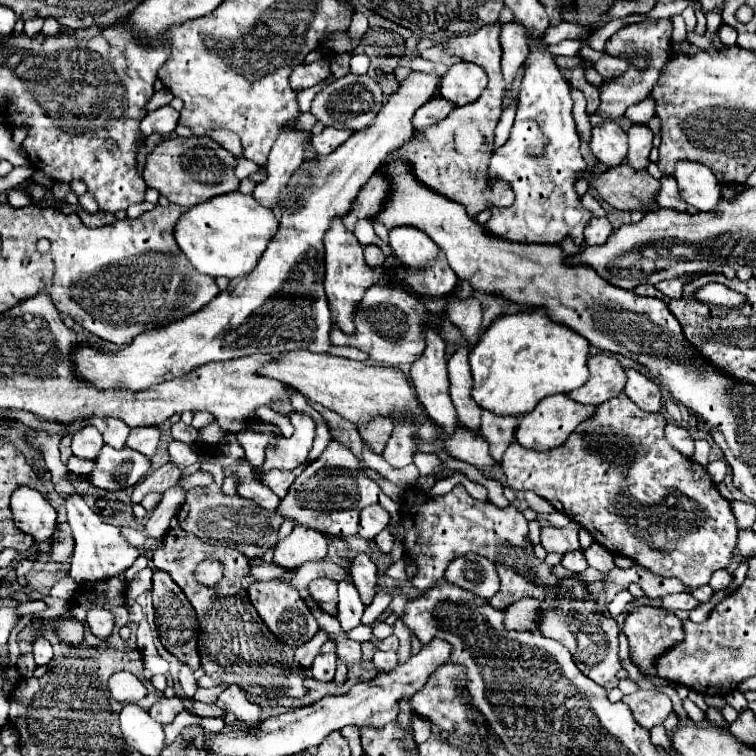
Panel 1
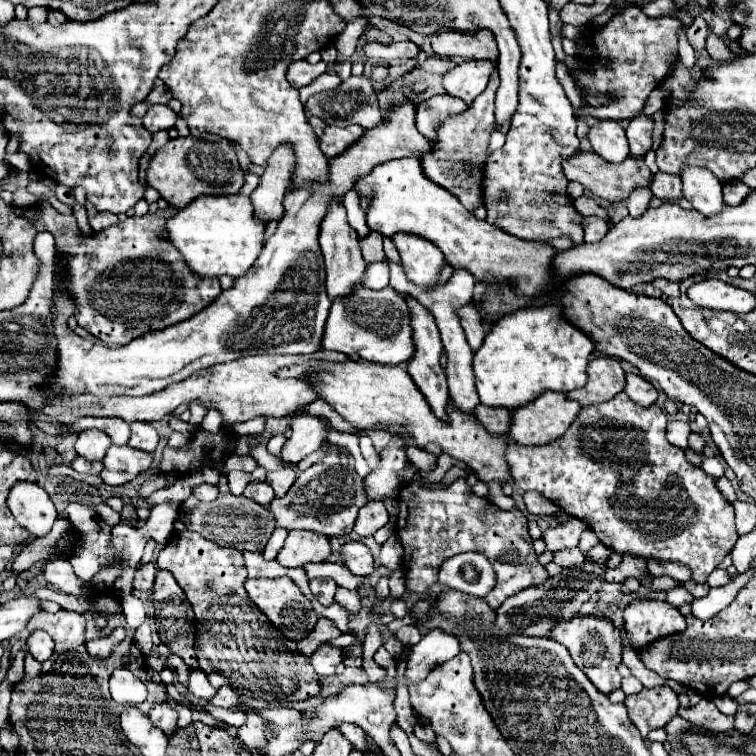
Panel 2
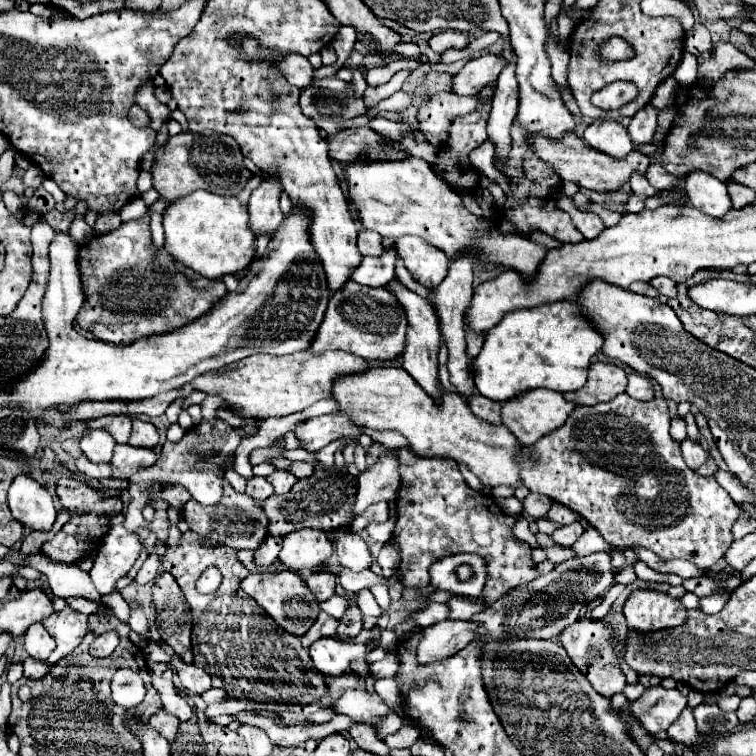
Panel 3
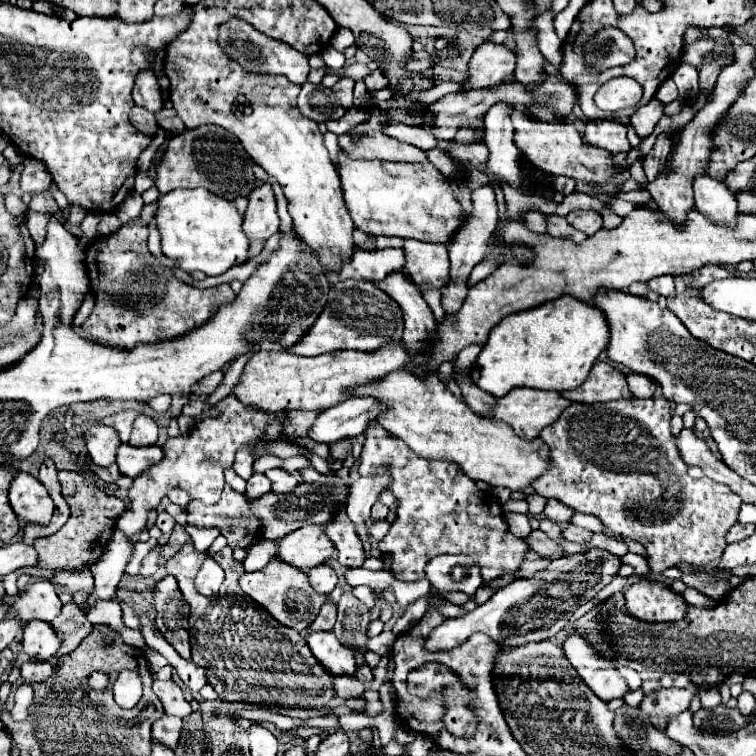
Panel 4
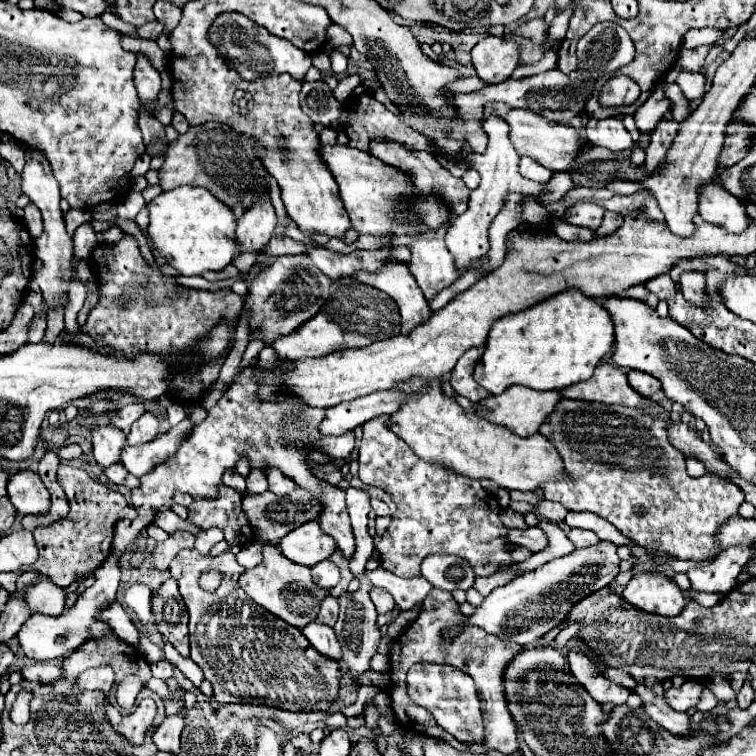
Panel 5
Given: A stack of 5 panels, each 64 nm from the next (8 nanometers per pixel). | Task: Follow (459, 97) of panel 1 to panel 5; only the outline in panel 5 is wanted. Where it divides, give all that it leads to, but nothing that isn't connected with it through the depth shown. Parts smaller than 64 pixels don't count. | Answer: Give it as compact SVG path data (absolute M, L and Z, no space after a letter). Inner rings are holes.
M488 34L472 48L472 66L478 78L486 84L498 84L510 78L518 64L520 54L514 40L504 40Z

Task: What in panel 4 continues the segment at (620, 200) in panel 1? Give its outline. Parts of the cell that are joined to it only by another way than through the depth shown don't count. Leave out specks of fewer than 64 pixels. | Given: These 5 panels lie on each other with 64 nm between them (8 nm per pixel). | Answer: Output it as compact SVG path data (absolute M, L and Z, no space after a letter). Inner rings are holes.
M514 110L512 122L514 122L514 142L518 150L526 158L530 158L536 168L552 176L568 176L584 184L604 184L612 180L614 174L630 170L630 166L636 160L642 160L640 150L630 150L628 158L622 164L614 164L612 156L606 150L600 150L598 146L588 146L586 142L582 142L582 136L576 132L572 124L546 124L526 116L520 110Z

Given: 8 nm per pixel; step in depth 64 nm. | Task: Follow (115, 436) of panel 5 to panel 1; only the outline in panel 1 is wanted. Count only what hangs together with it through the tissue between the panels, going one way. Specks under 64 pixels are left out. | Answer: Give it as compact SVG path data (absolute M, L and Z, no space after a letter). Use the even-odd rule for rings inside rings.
M86 426L86 428L78 430L72 436L72 444L70 444L72 454L82 460L94 460L102 446L104 446L102 434L94 426Z

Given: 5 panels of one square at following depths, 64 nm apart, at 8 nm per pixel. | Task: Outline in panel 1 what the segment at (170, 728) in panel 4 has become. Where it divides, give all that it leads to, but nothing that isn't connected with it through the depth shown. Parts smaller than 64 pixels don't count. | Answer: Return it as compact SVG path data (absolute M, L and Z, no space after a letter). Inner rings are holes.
M174 696L174 698L160 698L158 702L152 704L152 708L148 712L156 722L166 726L176 718L176 714L180 714L184 710L187 710L184 702Z

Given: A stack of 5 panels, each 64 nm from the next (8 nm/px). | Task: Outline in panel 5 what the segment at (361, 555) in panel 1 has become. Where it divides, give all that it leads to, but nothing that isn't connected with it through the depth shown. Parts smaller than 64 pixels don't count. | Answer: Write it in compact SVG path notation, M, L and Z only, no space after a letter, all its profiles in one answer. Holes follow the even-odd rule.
M252 366L244 368L238 382L230 386L228 392L218 400L218 404L208 412L208 418L198 424L192 434L180 444L174 456L170 456L160 466L154 466L148 474L140 476L140 486L132 490L132 506L136 508L138 516L134 520L120 520L114 530L114 550L118 556L122 556L130 542L148 526L152 524L154 516L158 514L164 504L172 502L174 492L186 492L192 498L216 498L218 486L222 484L222 474L228 468L234 468L234 464L240 460L240 456L246 456L250 460L252 468L280 468L288 478L296 482L296 486L312 492L316 498L320 498L324 510L320 514L320 526L322 530L336 540L338 550L348 560L352 558L352 550L356 548L348 510L344 506L344 492L338 486L330 486L326 482L320 482L316 476L312 476L310 468L306 466L304 458L308 456L306 450L298 450L296 446L282 446L278 440L290 436L290 434L304 434L306 438L322 440L326 446L326 452L330 456L350 456L352 448L356 446L354 432L342 434L342 436L320 436L318 424L324 418L326 410L322 408L300 408L298 400L288 400L286 396L282 402L262 402L256 398L256 384Z

